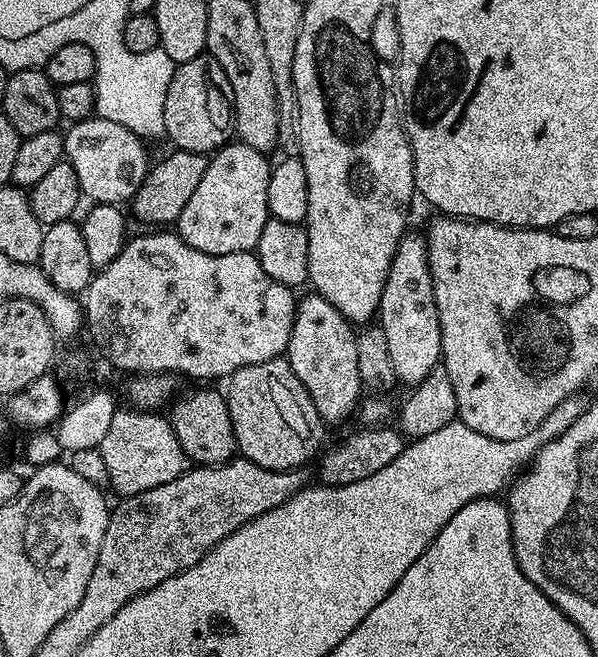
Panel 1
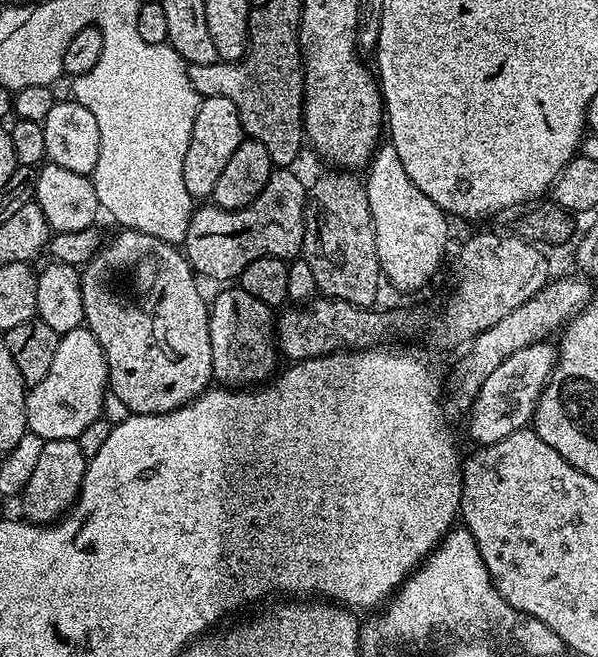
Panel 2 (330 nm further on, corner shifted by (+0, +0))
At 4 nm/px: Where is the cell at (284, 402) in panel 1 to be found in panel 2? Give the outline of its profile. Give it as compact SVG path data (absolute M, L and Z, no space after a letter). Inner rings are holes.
M239 286L221 288L224 289L213 300L211 297L208 318L212 380L220 386L248 386L251 380L267 381L277 371L278 341L274 335L273 309Z

